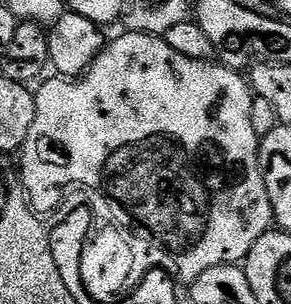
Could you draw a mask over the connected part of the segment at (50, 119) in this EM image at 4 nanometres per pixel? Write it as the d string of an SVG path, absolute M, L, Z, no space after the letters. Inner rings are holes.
M122 31L115 41L107 40L103 44L100 55L96 55L96 59L81 77L67 79L54 75L51 78L51 81L43 80L38 86L43 85L34 93L36 119L32 119L32 131L28 131L26 144L20 150L22 184L27 190L45 190L48 182L67 181L67 179L90 181L90 185L95 183L106 185L106 189L110 189L114 197L126 201L126 205L130 205L130 209L134 209L134 213L138 213L138 217L142 217L142 221L146 221L146 225L150 225L150 229L154 229L154 233L158 233L162 241L170 244L170 249L178 253L182 273L186 273L186 277L191 277L193 281L204 275L204 271L217 265L245 262L256 239L271 232L274 212L268 199L264 170L258 164L260 138L256 135L256 131L252 131L252 103L255 96L249 80L239 70L230 69L214 59L201 61L188 55L179 55L178 52L172 51L172 47L168 47L165 36Z

